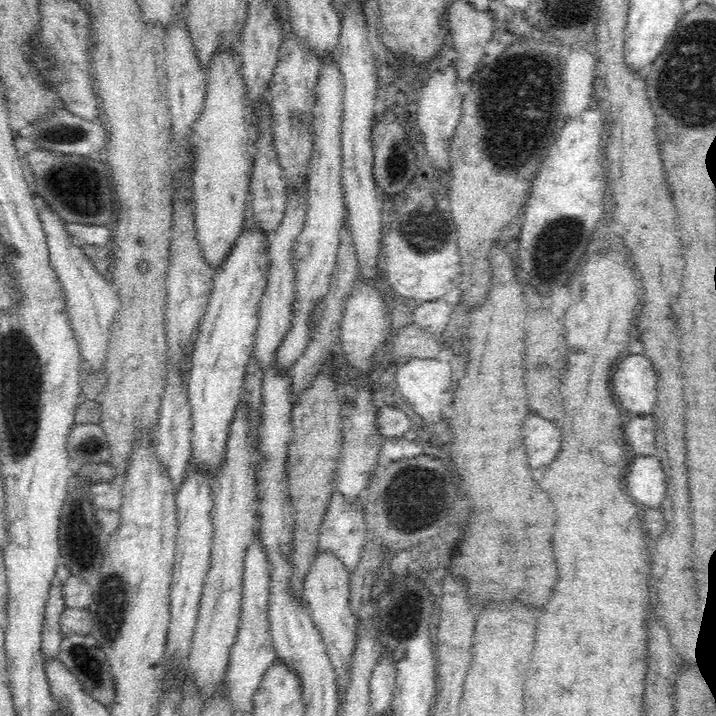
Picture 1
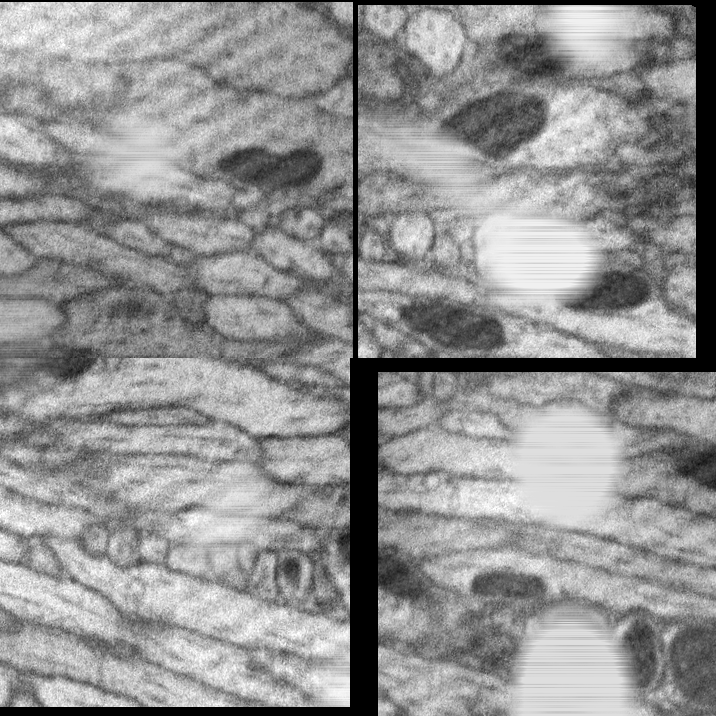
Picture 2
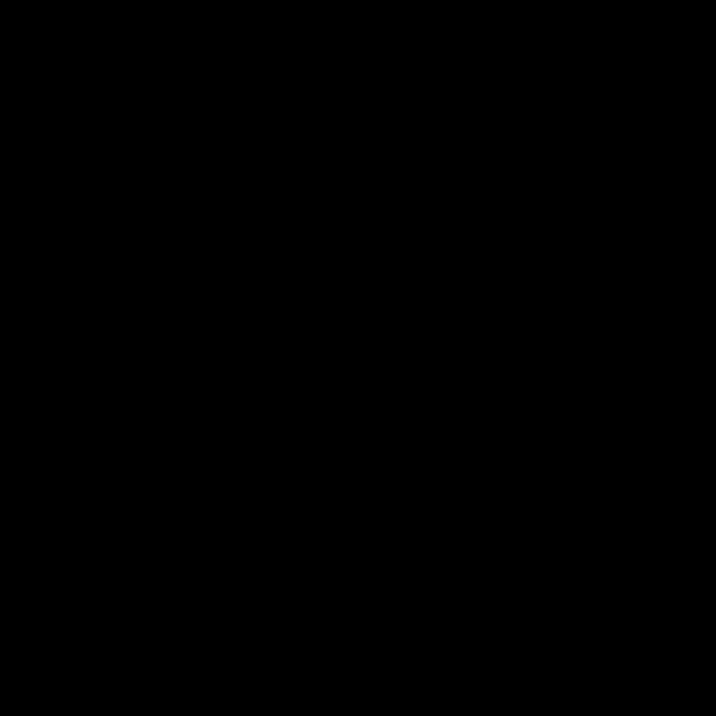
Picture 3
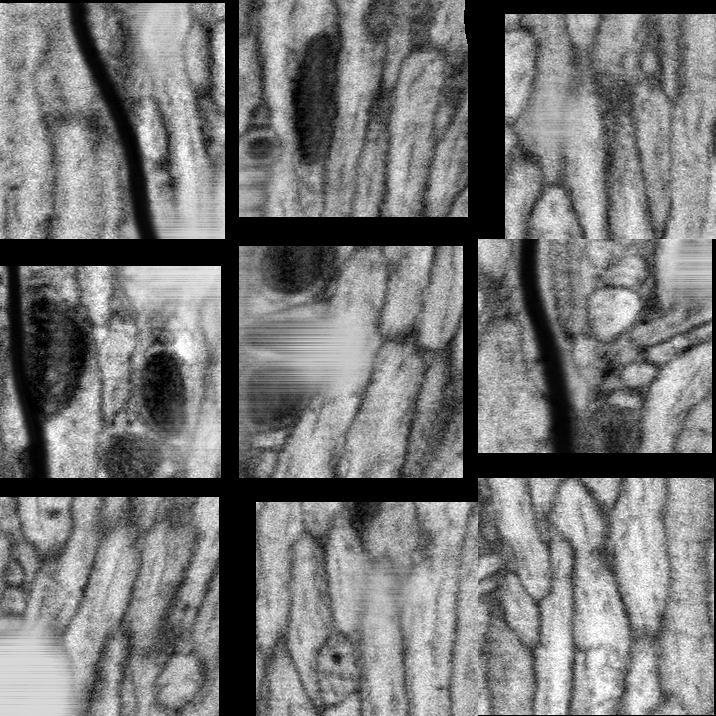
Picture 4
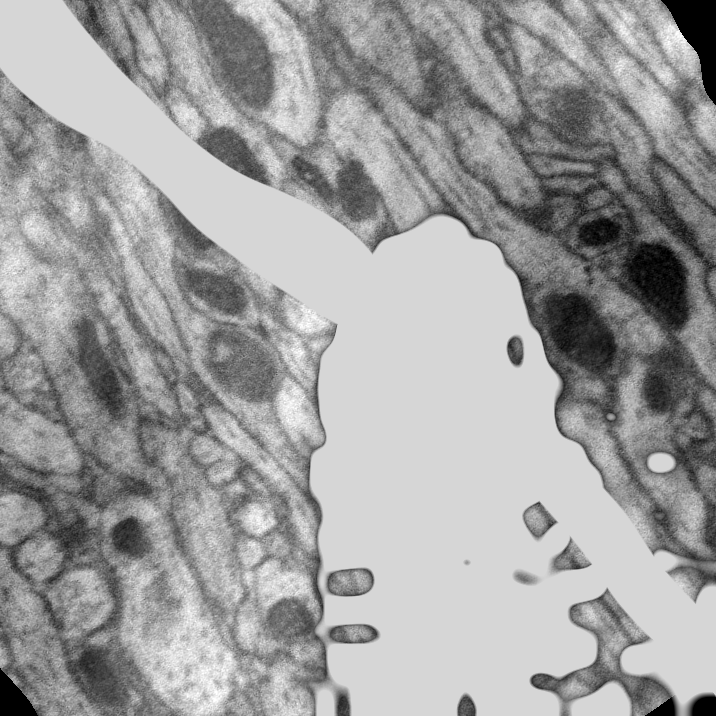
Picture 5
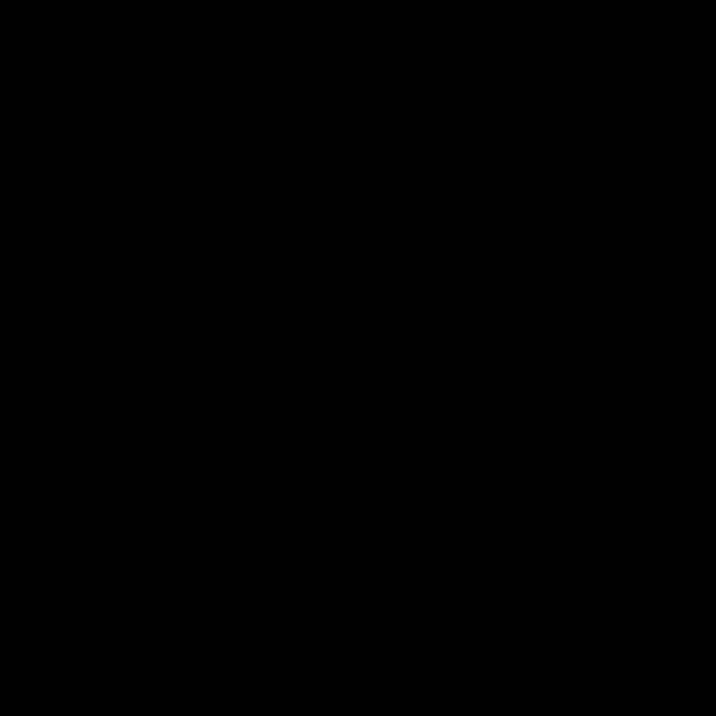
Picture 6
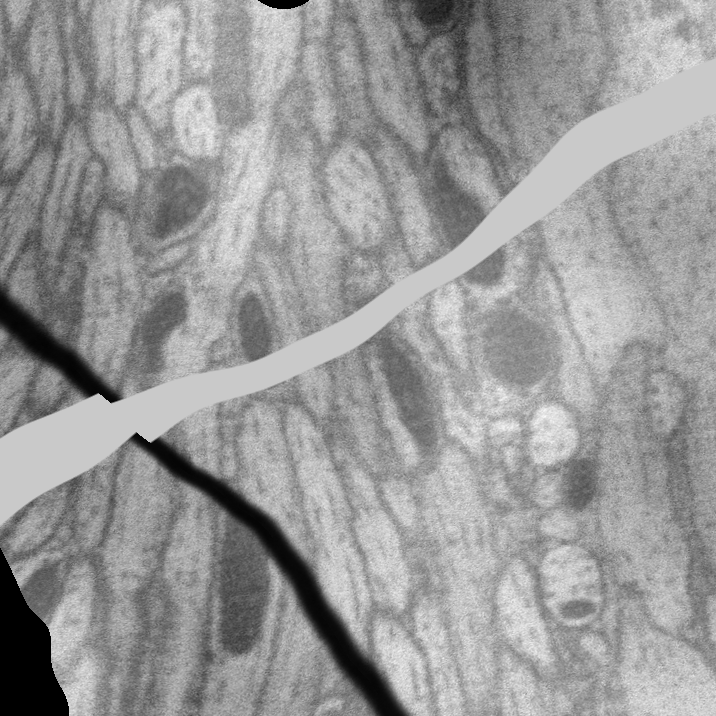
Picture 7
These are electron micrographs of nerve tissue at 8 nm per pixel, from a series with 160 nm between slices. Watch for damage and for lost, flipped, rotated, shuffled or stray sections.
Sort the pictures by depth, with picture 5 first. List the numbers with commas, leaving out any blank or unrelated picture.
5, 2, 4, 1, 7

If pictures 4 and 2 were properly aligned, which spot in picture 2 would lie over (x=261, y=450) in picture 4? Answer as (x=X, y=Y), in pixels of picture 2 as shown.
(x=519, y=606)

